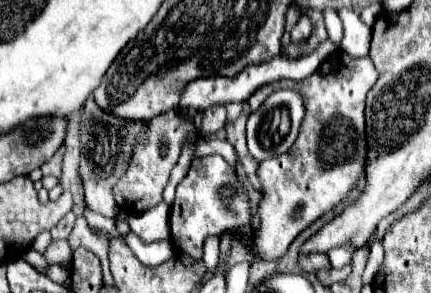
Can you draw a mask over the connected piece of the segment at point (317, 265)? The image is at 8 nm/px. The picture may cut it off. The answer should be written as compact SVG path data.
M311 253L311 255L301 255L299 257L299 265L307 265L307 273L315 273L317 269L329 269L329 259L323 253Z

